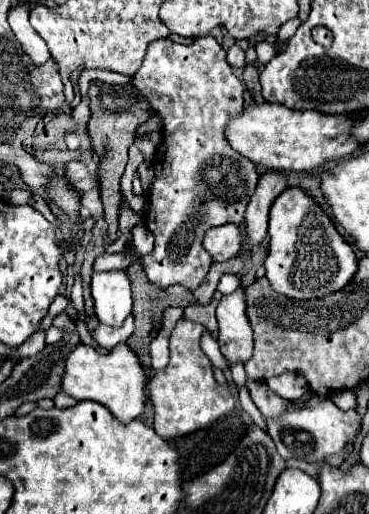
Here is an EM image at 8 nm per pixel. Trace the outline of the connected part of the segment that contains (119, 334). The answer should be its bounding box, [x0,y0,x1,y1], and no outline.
[94,321,132,349]

